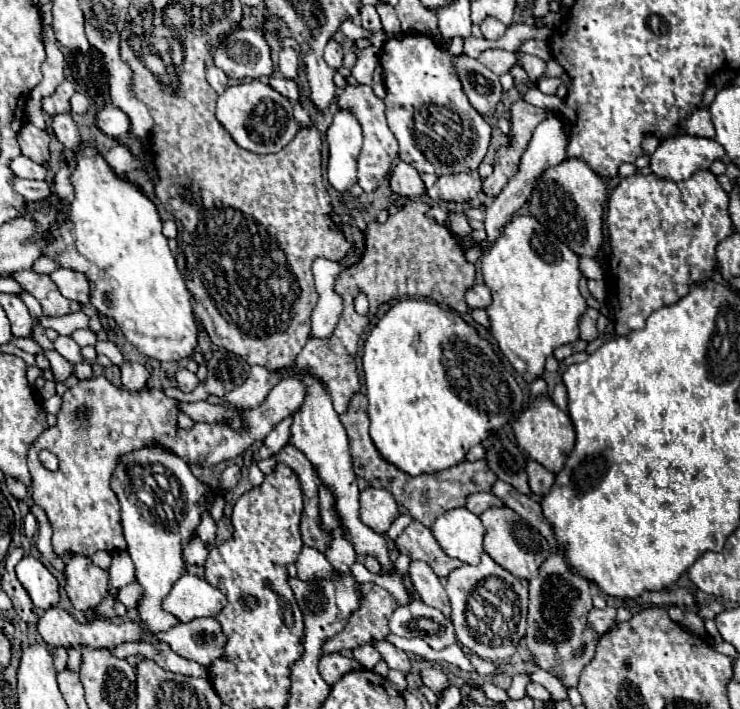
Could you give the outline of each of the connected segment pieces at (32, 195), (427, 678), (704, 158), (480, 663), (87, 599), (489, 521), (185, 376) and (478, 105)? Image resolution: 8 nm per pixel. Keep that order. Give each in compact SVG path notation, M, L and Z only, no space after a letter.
M14 178L12 188L16 194L20 194L26 202L38 202L38 200L46 200L50 194L50 184L46 180L36 182L36 180L26 180L26 178Z
M424 668L422 672L420 672L420 676L422 676L422 682L424 682L424 686L428 686L432 692L440 692L442 688L446 688L448 686L448 678L446 678L446 674L440 670L440 668Z
M676 136L664 140L650 156L650 170L662 180L688 180L698 170L708 170L714 160L724 160L724 148L710 138Z
M466 654L468 658L470 658L470 662L474 664L474 668L476 668L476 672L478 674L482 674L482 676L488 676L488 674L494 674L496 670L498 670L498 666L494 664L494 662L488 662L488 660L482 660L482 658L478 658L478 656L474 656L474 654Z
M86 556L66 560L66 592L74 608L92 610L108 590L108 572L96 568Z
M488 508L484 514L480 514L480 520L486 528L486 536L484 536L486 554L496 564L500 564L518 578L530 580L530 576L536 576L540 564L552 554L552 548L546 542L546 538L510 508Z
M180 370L180 372L178 372L178 386L180 386L184 392L194 390L198 382L200 382L200 380L198 380L196 374L192 374L192 372L188 372L188 370Z
M460 54L454 58L460 82L468 94L470 104L480 114L490 114L500 104L504 92L500 86L500 80L494 72L490 72L486 66L482 66L478 60Z

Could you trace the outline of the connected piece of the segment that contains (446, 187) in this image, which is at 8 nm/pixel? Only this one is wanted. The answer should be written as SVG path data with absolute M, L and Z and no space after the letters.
M466 172L440 176L438 182L428 190L428 196L432 200L446 200L446 202L466 202L478 194L480 194L480 178L472 178Z

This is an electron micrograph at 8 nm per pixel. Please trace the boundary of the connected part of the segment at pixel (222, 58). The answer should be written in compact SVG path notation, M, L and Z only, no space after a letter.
M236 30L230 36L226 36L226 40L214 52L214 66L224 70L228 78L236 78L236 80L242 80L246 76L264 78L264 76L272 76L274 72L270 60L270 48L260 30Z

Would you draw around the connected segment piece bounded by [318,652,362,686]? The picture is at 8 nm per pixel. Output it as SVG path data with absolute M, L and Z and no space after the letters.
M324 654L318 662L318 672L320 676L324 678L326 684L336 684L346 672L352 672L352 670L358 670L362 668L356 660L344 656L344 654Z

